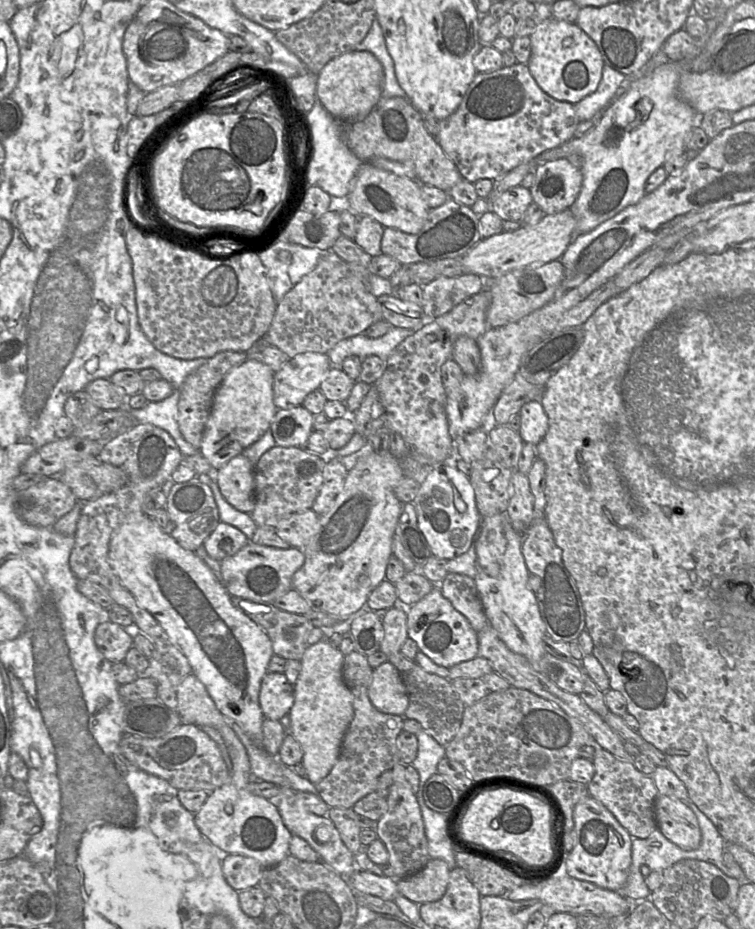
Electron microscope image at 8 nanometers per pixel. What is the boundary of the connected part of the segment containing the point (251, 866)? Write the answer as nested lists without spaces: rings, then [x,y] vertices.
[[[224,854],[221,869],[226,882],[236,891],[258,886],[264,867],[254,858]]]

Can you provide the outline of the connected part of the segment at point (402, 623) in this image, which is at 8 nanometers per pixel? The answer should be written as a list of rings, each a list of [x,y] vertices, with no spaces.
[[[396,605],[381,614],[384,628],[384,638],[380,650],[387,657],[399,653],[404,642],[408,639],[407,610]]]

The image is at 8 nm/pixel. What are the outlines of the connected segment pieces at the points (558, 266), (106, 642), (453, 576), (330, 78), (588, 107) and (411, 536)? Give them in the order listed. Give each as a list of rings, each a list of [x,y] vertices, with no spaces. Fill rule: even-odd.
[[[560,258],[543,264],[524,266],[491,280],[488,287],[491,295],[487,311],[488,327],[502,327],[541,309],[553,300],[563,278],[564,266]]]
[[[110,621],[101,622],[94,641],[102,655],[111,663],[121,663],[133,646],[133,632]]]
[[[447,573],[437,585],[442,595],[461,613],[477,633],[489,625],[473,578],[458,573]]]
[[[351,50],[328,62],[317,74],[316,97],[324,109],[341,123],[363,120],[382,97],[383,69],[368,51]]]
[[[604,64],[597,89],[574,104],[579,121],[597,119],[599,114],[619,94],[619,88],[626,78],[626,75]]]
[[[404,503],[396,527],[407,555],[418,565],[422,566],[433,554],[430,546],[418,527],[415,507],[412,503]]]

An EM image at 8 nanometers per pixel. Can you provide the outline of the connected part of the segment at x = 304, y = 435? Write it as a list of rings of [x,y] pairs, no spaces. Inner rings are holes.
[[[303,406],[278,409],[270,426],[281,447],[303,447],[313,430],[313,414]]]

